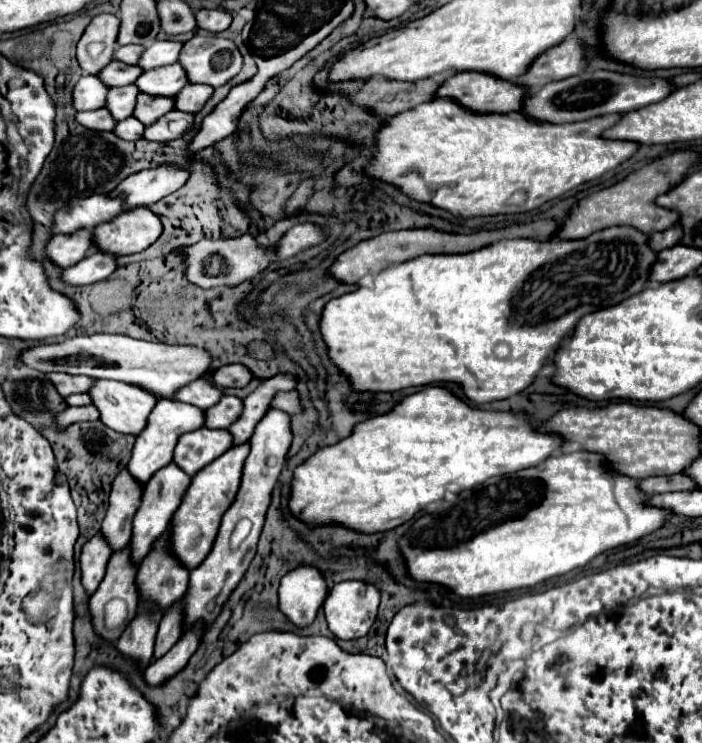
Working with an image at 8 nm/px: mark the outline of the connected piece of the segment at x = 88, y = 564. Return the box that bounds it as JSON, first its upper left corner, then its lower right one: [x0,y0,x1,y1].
[81,534,111,596]

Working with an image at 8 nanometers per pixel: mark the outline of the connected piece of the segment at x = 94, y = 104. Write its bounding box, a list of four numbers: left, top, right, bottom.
[71,76,109,112]

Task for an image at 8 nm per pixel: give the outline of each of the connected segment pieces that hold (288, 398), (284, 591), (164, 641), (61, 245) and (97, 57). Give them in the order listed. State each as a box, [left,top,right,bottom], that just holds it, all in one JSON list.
[[269,390,301,414],[279,566,327,628],[153,604,183,660],[45,230,93,268],[77,14,119,74]]

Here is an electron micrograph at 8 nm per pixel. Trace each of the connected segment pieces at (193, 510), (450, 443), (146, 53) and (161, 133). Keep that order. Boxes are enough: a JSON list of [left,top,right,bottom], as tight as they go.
[[169,444,249,570],[289,386,563,534],[137,40,181,70],[143,110,193,142]]

